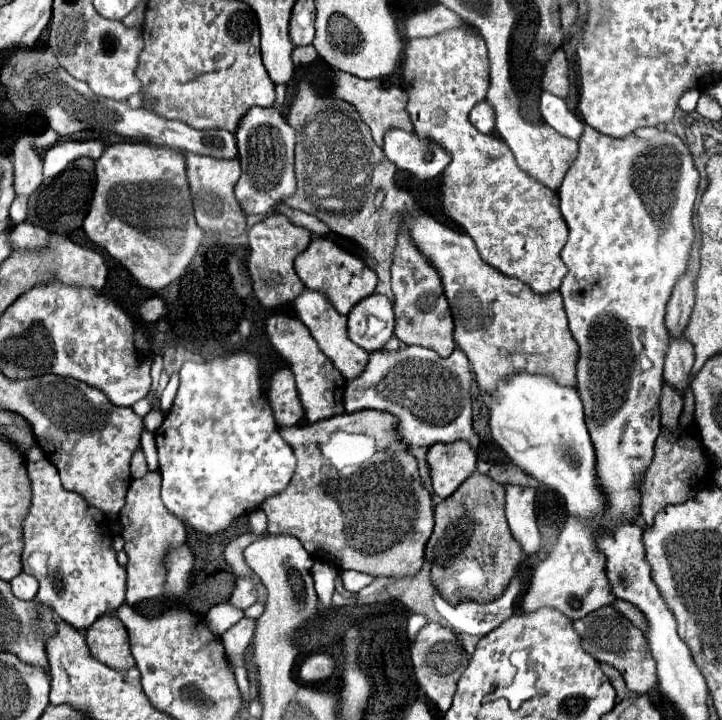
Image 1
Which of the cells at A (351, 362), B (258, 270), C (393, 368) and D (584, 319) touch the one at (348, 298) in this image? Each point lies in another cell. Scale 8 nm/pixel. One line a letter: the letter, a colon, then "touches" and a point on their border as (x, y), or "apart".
A: touches (327, 298)
B: touches (294, 266)
C: apart
D: apart

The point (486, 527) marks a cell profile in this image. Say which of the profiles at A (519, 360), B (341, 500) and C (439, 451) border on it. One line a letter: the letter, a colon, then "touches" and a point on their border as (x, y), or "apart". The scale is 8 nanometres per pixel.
A: apart
B: touches (430, 534)
C: touches (459, 485)

